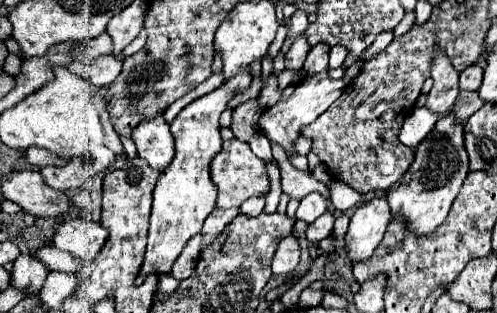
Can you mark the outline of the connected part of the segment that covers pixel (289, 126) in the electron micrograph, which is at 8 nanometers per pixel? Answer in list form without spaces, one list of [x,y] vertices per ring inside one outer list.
[[[327,71],[319,73],[319,75],[309,75],[309,77],[303,77],[299,81],[299,85],[295,85],[295,91],[289,95],[289,97],[283,97],[281,101],[277,101],[273,107],[269,107],[267,111],[261,113],[261,119],[259,119],[259,127],[261,131],[265,133],[265,137],[271,141],[271,143],[277,143],[281,145],[289,159],[297,157],[295,153],[295,141],[299,139],[301,135],[301,129],[309,123],[313,123],[323,111],[327,111],[335,99],[339,99],[339,95],[343,93],[345,89],[345,83],[343,81],[333,81]]]

